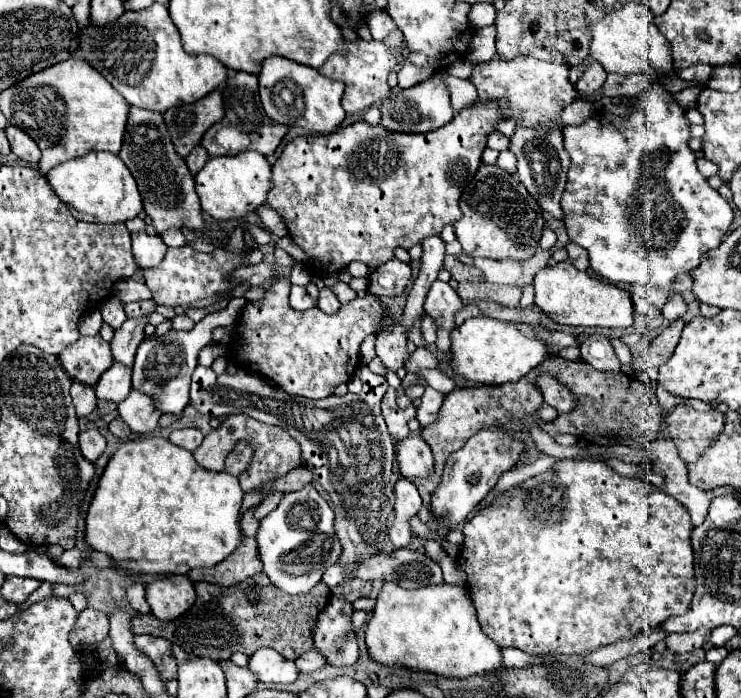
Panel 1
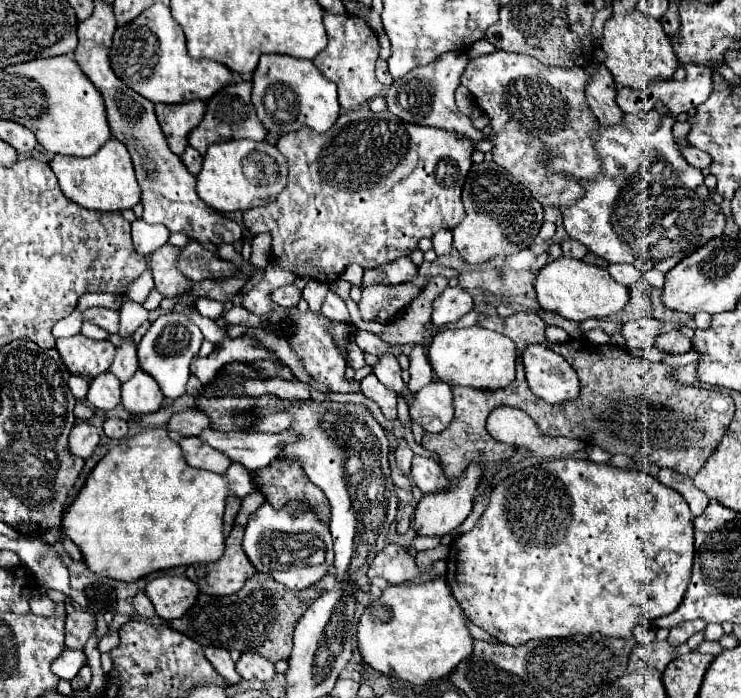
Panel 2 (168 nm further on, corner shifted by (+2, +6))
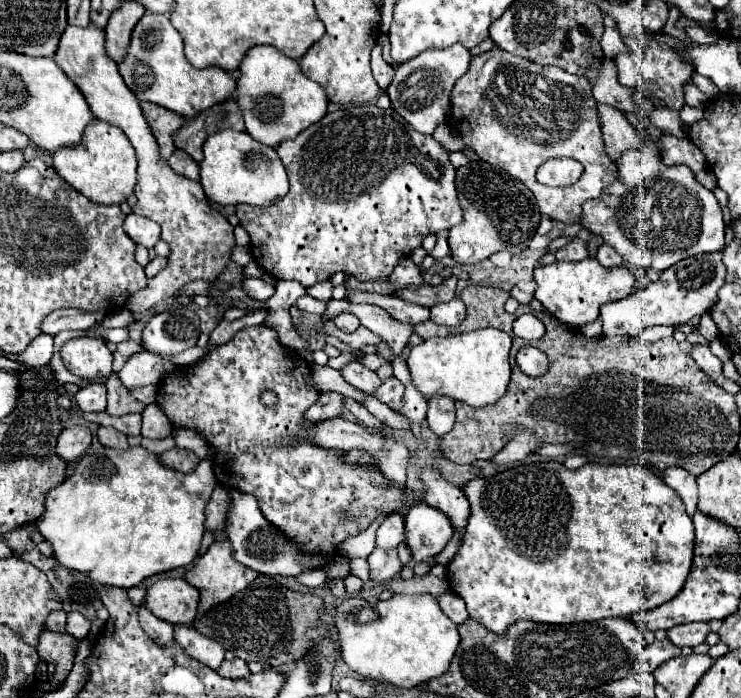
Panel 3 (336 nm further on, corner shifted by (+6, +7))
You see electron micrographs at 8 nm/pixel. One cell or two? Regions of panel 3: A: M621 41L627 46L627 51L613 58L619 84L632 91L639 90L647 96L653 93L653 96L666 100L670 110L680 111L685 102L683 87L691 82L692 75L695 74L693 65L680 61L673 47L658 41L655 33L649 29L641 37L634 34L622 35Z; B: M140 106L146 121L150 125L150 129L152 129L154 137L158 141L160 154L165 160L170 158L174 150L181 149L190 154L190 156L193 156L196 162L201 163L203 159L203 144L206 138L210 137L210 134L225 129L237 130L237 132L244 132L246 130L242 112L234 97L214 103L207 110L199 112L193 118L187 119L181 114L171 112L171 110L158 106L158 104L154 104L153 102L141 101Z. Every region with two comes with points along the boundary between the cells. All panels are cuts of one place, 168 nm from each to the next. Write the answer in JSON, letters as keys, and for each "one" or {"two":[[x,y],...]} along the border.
{"A":"one","B":{"two":[[186,119],[172,135],[173,144],[176,148]]}}

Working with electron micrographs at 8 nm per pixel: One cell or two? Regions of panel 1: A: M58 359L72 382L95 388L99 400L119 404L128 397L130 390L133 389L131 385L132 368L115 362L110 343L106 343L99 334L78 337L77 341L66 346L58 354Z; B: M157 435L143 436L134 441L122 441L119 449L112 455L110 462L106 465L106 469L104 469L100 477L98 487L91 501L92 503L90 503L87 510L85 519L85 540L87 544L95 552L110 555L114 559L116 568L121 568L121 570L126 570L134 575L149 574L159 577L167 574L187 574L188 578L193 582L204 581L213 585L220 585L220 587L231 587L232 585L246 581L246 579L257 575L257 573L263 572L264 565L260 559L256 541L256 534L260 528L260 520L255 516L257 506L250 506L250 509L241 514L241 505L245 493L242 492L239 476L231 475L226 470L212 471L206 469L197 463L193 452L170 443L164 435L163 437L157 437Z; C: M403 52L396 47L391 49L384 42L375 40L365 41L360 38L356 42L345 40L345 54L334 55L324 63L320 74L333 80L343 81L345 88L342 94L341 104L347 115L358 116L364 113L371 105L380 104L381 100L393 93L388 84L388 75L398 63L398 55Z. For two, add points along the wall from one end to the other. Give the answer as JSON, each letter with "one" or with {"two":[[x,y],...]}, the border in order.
{"A":{"two":[[115,362],[99,377],[95,387]]},"B":{"two":[[241,514],[239,545],[212,566],[196,566],[186,573]]},"C":"one"}

